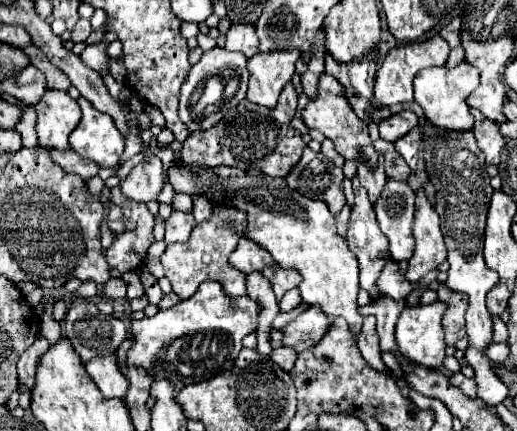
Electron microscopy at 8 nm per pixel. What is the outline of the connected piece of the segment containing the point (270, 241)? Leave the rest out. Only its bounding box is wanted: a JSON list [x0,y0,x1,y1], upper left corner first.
[168,166,362,340]

